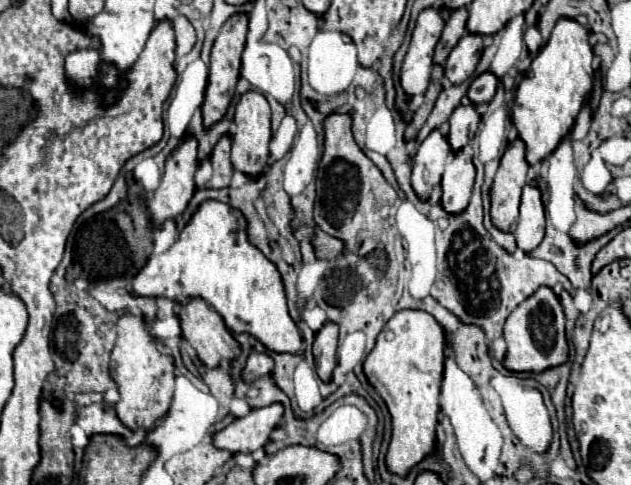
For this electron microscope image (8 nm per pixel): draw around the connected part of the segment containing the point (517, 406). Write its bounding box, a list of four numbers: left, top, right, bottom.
[492,373,552,453]

